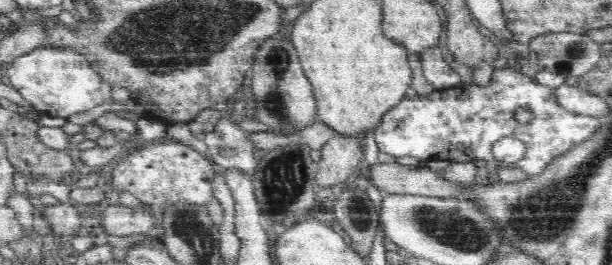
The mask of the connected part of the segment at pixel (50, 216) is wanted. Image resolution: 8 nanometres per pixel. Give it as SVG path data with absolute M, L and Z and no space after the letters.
M56 203L56 206L46 206L42 210L44 221L50 225L52 234L59 238L62 235L72 236L81 231L81 216L76 205Z

